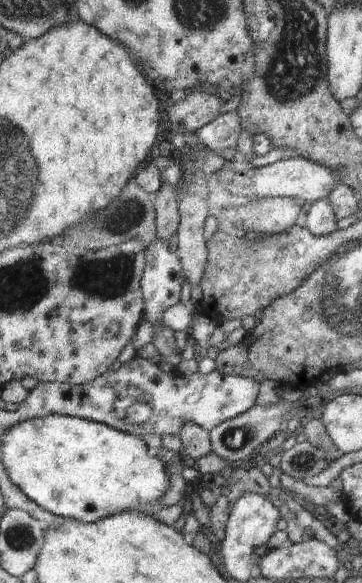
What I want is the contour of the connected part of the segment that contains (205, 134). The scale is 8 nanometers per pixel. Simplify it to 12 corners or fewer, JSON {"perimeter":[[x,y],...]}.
{"perimeter":[[237,112],[216,115],[195,132],[212,152],[234,149],[241,123]]}

